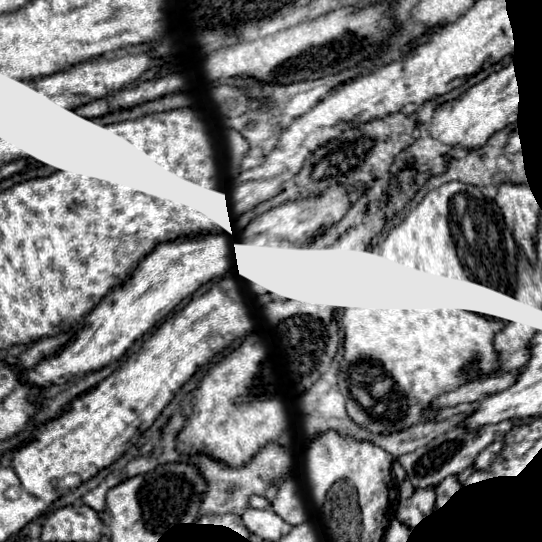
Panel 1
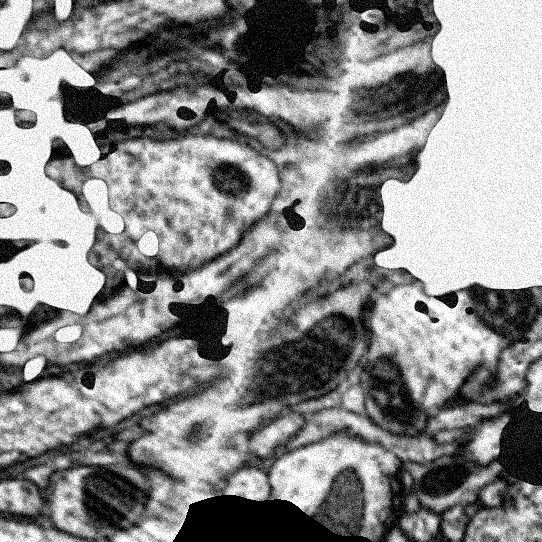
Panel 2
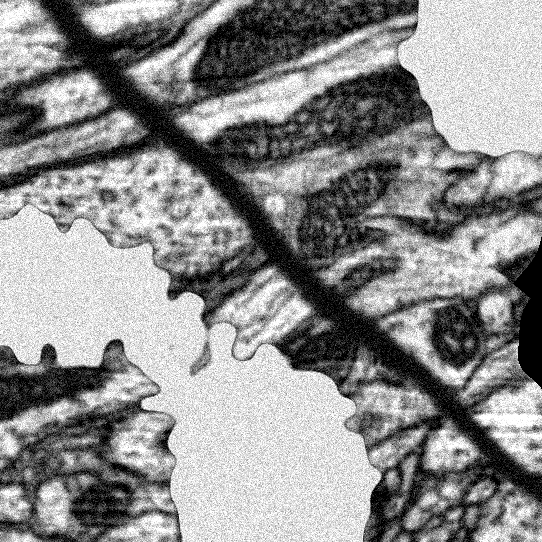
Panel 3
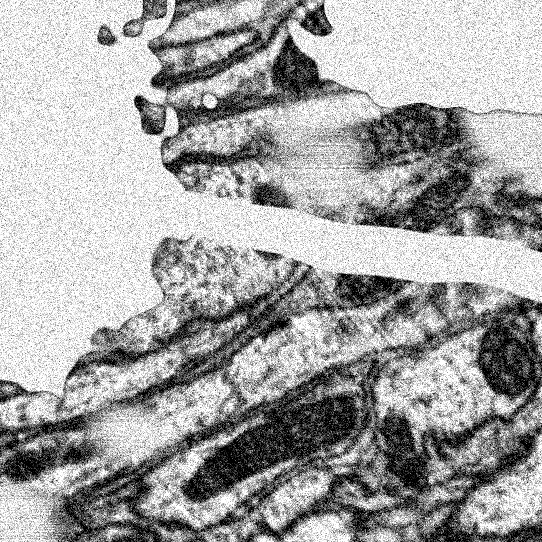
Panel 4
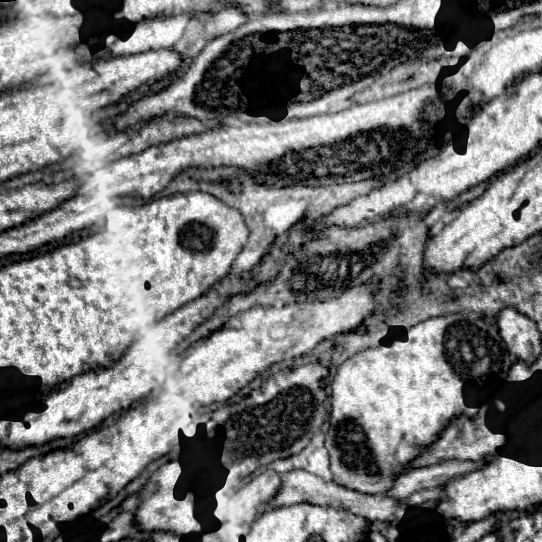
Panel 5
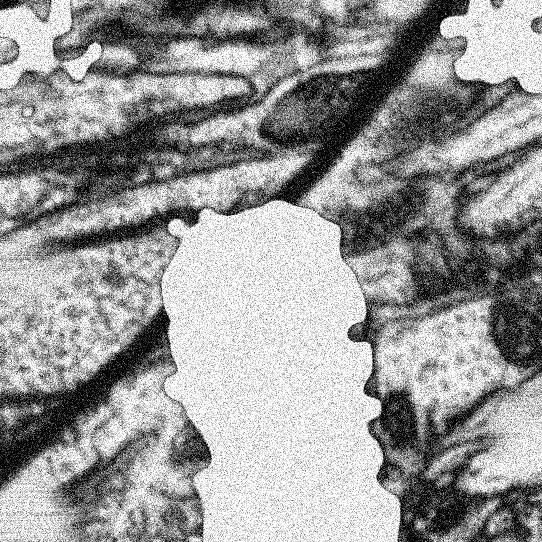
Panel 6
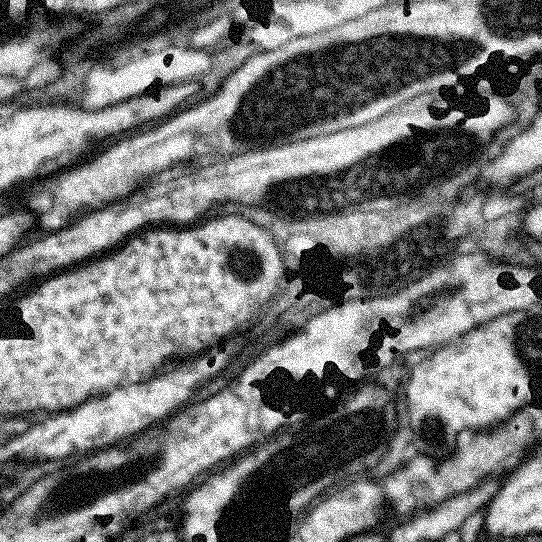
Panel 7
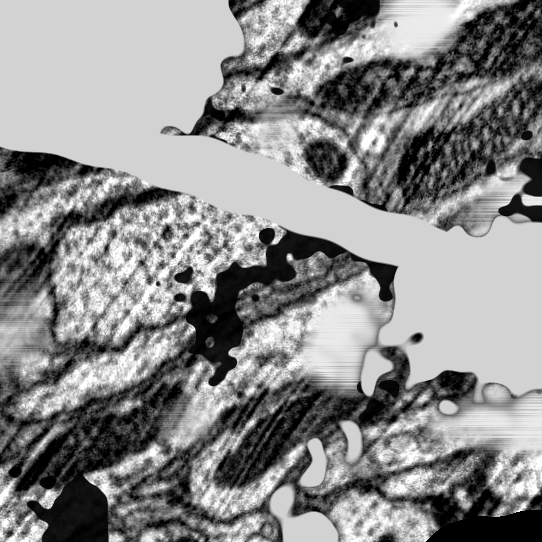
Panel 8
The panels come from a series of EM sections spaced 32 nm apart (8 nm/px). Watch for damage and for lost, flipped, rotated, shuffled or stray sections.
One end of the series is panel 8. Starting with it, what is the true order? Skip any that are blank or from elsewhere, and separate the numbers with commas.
8, 3, 7, 4, 6, 5, 2, 1

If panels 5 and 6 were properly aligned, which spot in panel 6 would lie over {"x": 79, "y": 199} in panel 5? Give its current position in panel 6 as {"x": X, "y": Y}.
{"x": 137, "y": 189}

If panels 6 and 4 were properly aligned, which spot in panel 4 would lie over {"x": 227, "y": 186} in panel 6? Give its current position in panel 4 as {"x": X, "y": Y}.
{"x": 239, "y": 130}

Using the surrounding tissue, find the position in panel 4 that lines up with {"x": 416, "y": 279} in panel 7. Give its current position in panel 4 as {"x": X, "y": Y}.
{"x": 394, "y": 286}

